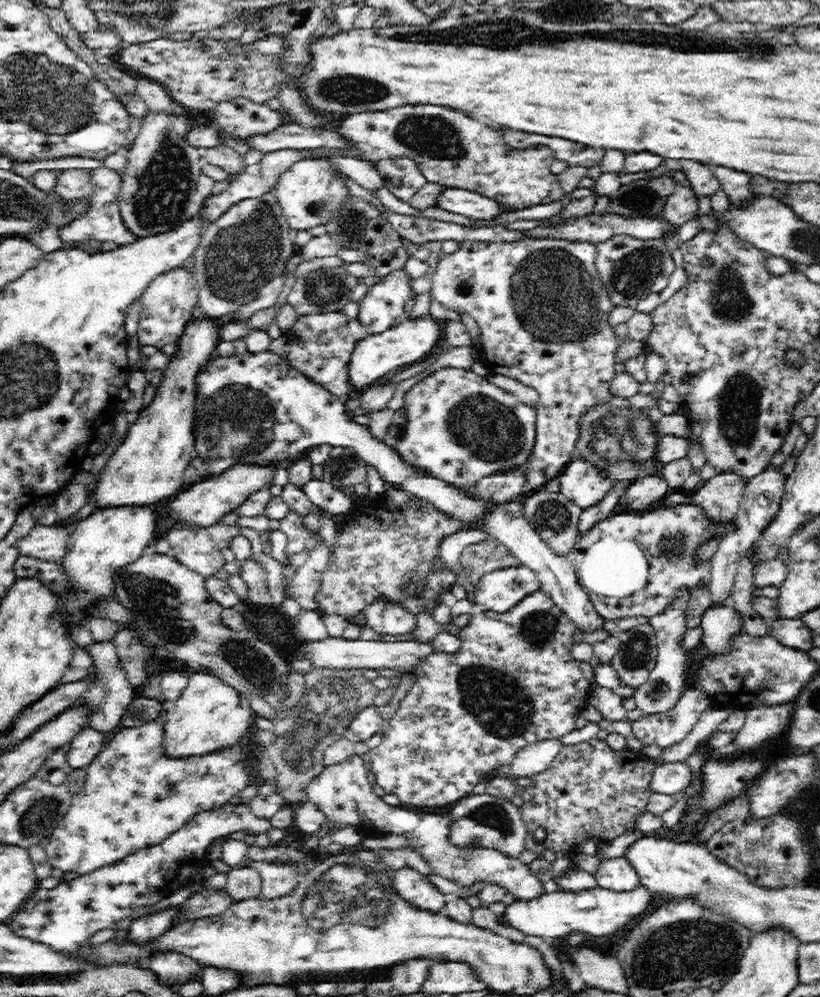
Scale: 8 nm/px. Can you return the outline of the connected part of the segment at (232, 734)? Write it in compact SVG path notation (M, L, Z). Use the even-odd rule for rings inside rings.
M192 672L182 694L164 712L164 755L170 759L190 759L236 747L246 740L245 735L255 717L250 703L235 688L224 684L210 672Z

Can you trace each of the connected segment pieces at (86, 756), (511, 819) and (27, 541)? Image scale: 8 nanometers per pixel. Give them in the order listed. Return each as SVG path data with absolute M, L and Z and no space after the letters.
M90 726L78 731L70 741L70 750L66 754L71 770L88 767L104 748L108 738L109 734L98 732Z
M470 794L449 806L452 814L450 834L448 839L456 847L463 849L470 845L496 849L517 858L525 850L528 839L526 821L522 818L520 809L511 801L496 798L489 794Z
M36 524L18 544L20 555L42 561L62 564L66 556L71 527L42 526Z

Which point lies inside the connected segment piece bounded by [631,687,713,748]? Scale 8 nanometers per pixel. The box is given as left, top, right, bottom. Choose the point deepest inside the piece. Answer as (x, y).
(669, 729)

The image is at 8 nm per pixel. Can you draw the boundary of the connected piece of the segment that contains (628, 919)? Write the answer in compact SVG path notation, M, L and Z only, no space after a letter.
M642 884L636 890L622 892L600 887L583 891L559 890L545 893L534 900L514 901L506 907L502 916L498 916L498 923L508 923L526 936L529 934L540 936L547 941L566 936L570 932L606 936L636 924L638 918L647 914L648 910L652 910L660 900L659 894L655 895Z

